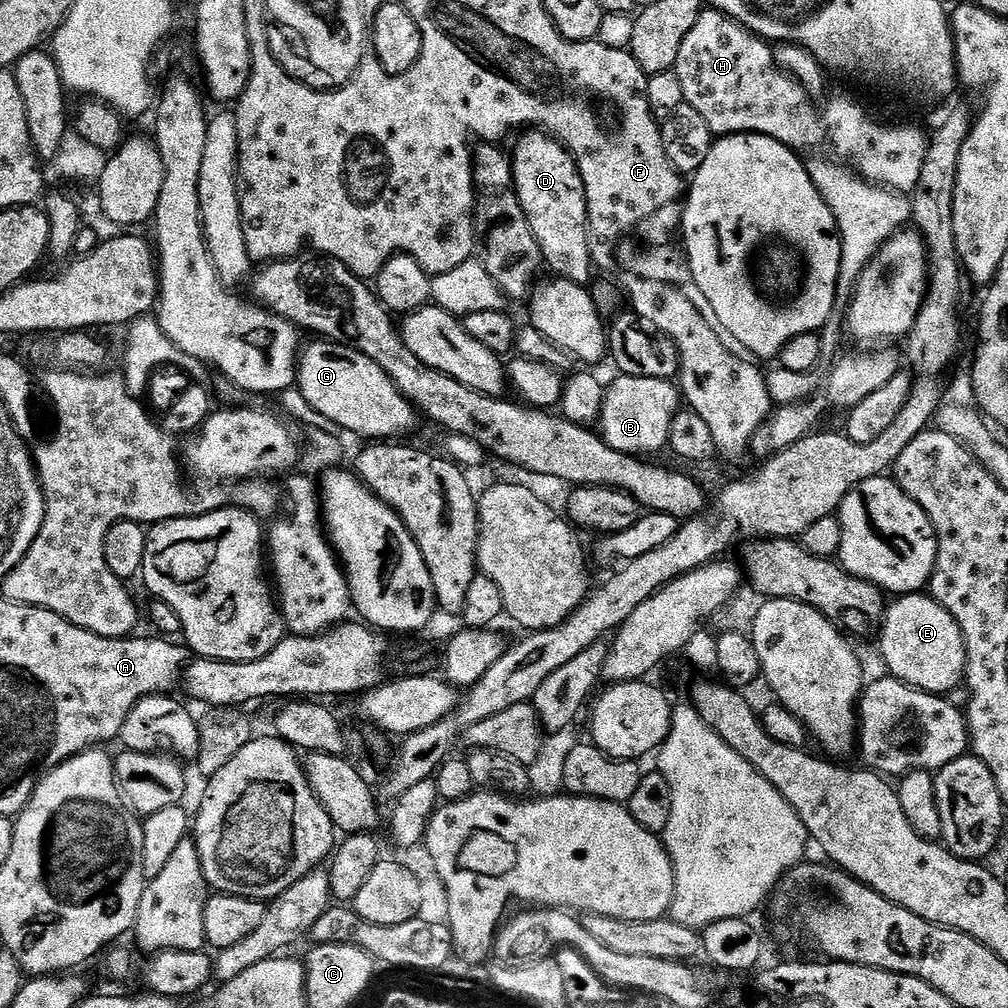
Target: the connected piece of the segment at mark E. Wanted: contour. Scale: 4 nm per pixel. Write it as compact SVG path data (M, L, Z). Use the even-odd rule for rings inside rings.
M909 594L893 599L887 605L884 623L878 633L880 652L884 655L884 664L889 673L903 684L918 689L919 692L948 694L951 688L961 687L966 666L966 646L958 622L944 607L928 594Z

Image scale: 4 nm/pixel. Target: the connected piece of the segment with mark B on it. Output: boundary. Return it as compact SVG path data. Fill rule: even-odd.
M620 374L612 384L605 387L603 406L600 410L598 428L601 439L607 442L612 449L624 452L628 455L649 456L668 446L669 430L674 419L676 408L668 402L667 381L659 378L649 378L642 375Z

